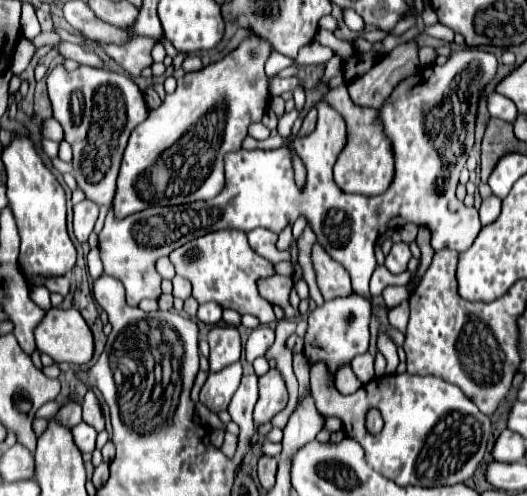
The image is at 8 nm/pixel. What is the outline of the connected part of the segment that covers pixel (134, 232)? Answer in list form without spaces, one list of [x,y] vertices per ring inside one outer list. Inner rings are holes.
[[[462,48],[450,54],[446,64],[420,70],[398,82],[378,110],[384,134],[392,138],[392,152],[396,154],[396,176],[386,194],[346,194],[338,188],[332,178],[332,166],[346,144],[346,122],[334,108],[318,102],[314,132],[296,139],[292,148],[240,150],[228,154],[224,162],[228,178],[226,190],[212,200],[180,206],[152,206],[122,220],[114,218],[110,206],[104,228],[98,234],[104,274],[118,278],[126,288],[126,302],[138,306],[144,298],[158,300],[162,296],[162,278],[154,270],[154,262],[174,248],[224,228],[242,232],[266,228],[280,234],[286,226],[292,226],[298,216],[308,220],[318,236],[318,244],[346,270],[356,264],[376,264],[374,246],[378,236],[382,236],[384,230],[400,230],[408,222],[430,228],[431,246],[435,251],[444,248],[458,252],[468,250],[482,226],[478,210],[466,208],[456,200],[456,182],[460,170],[466,167],[468,154],[474,150],[480,98],[484,88],[496,78],[496,72],[498,60],[494,54],[480,48]],[[294,156],[306,166],[306,188],[298,188],[296,184]]]

